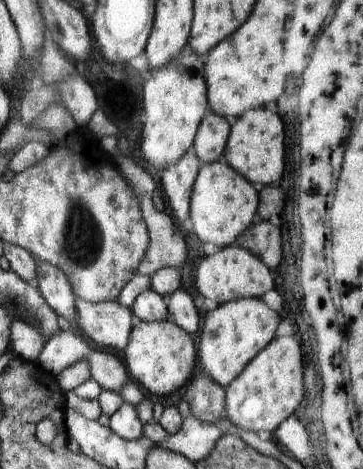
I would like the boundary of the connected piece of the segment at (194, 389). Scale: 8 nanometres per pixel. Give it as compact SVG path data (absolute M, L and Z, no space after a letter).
M202 373L189 384L184 397L188 403L191 415L200 421L214 423L225 416L225 390Z

